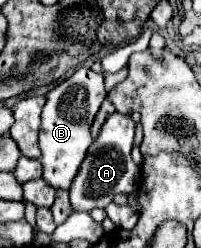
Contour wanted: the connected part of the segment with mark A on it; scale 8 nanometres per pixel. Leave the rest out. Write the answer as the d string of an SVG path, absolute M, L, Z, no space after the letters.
M113 113L107 117L99 137L93 141L81 163L81 171L77 171L77 179L73 179L73 187L69 189L69 203L73 211L89 213L93 209L105 209L117 193L129 195L137 189L141 173L131 159L133 135L135 135L135 121L129 115Z

